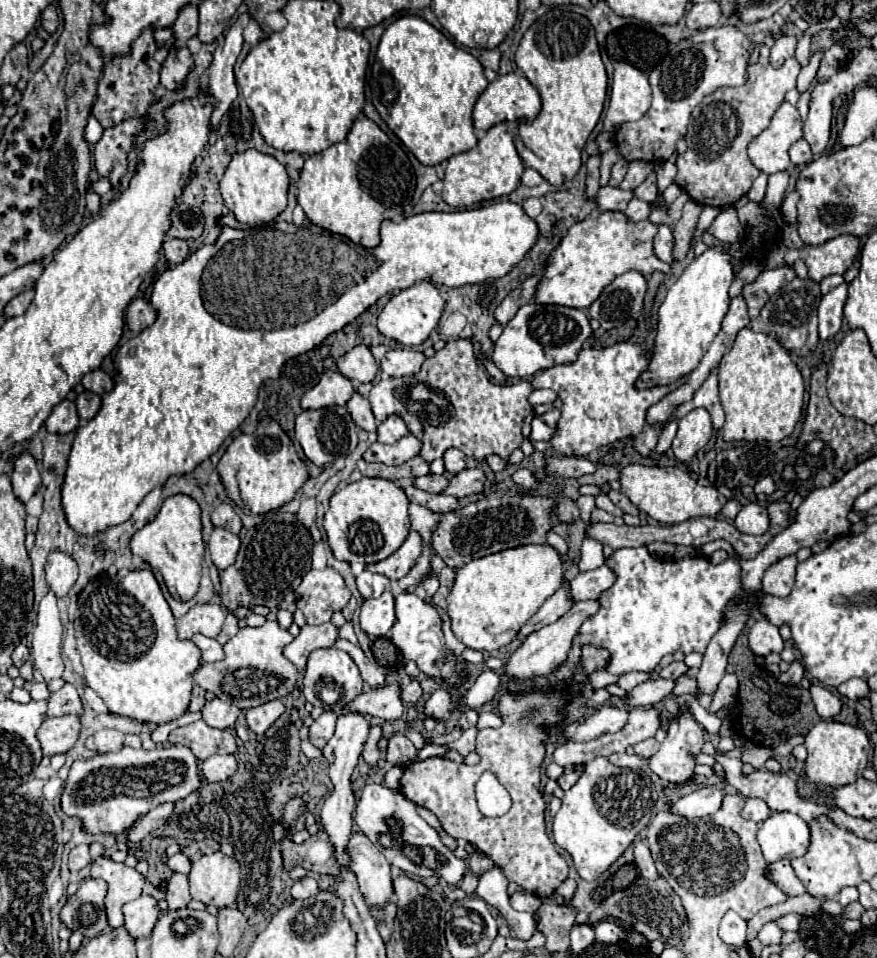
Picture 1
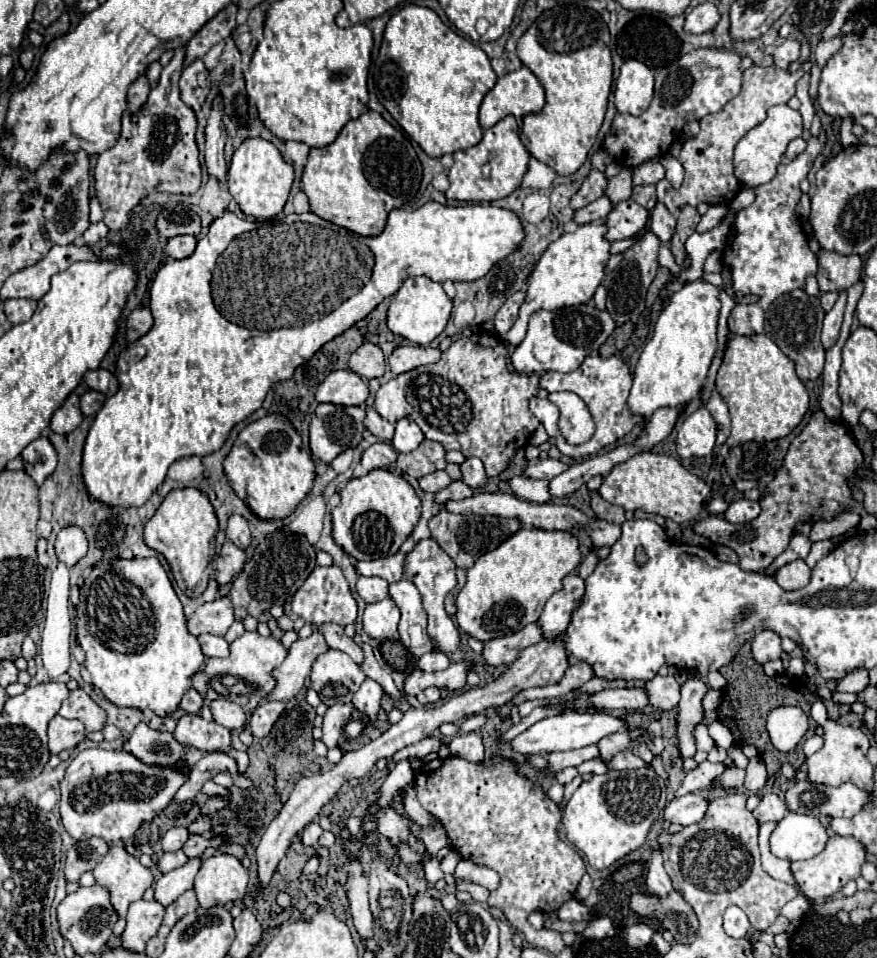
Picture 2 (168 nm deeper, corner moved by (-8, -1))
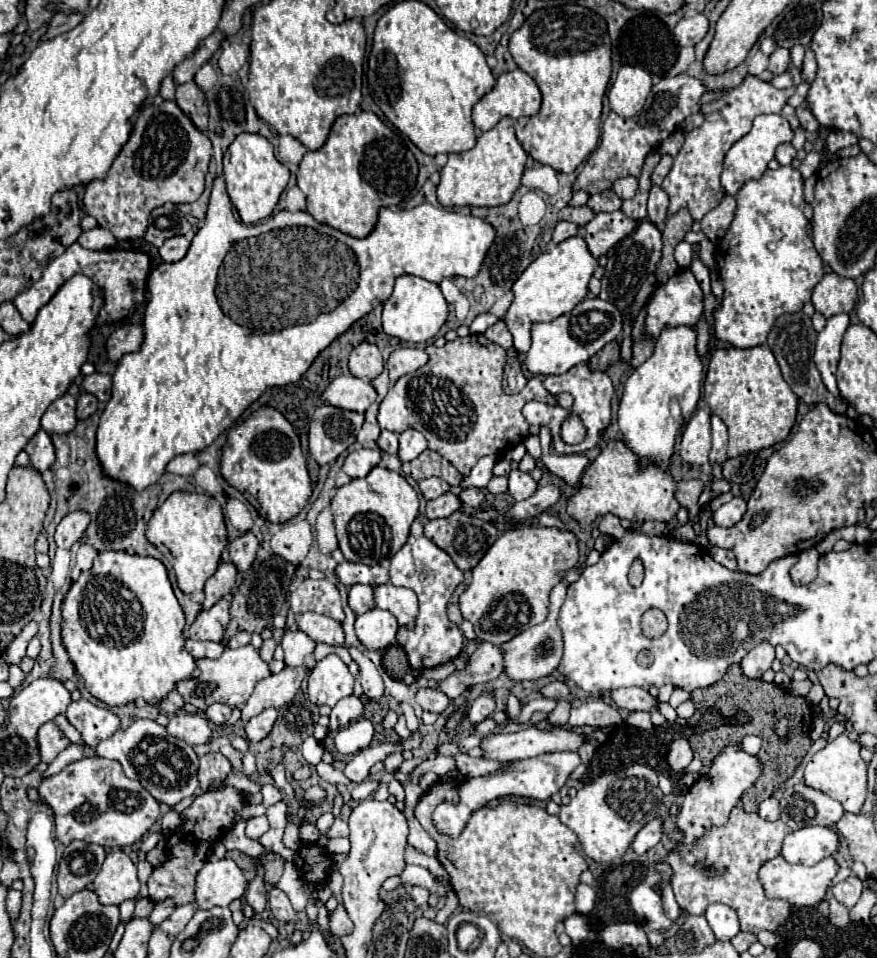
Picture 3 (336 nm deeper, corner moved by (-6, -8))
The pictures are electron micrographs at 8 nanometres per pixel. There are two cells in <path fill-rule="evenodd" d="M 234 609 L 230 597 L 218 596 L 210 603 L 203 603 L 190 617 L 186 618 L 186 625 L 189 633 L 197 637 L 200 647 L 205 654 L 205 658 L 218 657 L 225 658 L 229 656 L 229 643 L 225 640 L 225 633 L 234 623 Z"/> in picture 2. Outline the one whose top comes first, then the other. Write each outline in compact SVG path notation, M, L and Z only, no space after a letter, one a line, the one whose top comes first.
M218 596L210 603L203 603L193 615L186 618L186 625L189 633L195 637L205 633L225 636L234 621L230 597Z
M205 633L198 635L200 647L205 654L205 658L218 657L225 658L229 656L229 643L224 636L211 635Z

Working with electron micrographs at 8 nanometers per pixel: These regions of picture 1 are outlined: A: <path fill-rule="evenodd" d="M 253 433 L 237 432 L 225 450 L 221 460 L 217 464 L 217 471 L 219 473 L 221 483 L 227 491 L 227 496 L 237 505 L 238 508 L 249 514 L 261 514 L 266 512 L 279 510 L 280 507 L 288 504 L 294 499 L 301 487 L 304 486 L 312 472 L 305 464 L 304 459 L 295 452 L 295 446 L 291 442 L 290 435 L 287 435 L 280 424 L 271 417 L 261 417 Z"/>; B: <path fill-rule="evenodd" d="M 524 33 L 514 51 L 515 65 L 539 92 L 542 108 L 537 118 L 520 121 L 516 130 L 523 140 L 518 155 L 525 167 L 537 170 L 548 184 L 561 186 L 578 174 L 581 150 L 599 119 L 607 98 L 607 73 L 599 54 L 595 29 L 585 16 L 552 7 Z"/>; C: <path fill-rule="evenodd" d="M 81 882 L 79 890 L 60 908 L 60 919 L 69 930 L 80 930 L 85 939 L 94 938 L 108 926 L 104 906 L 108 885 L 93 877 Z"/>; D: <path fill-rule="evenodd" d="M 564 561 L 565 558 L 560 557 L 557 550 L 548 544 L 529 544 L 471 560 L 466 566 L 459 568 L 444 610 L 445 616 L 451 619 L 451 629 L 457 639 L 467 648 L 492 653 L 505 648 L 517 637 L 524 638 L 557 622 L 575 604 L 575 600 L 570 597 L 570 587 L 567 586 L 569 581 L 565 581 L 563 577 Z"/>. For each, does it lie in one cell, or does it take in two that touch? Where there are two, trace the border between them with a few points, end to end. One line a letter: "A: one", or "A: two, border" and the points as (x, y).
A: one
B: one
C: one
D: two, border (564, 580), (520, 628), (517, 632), (518, 636)

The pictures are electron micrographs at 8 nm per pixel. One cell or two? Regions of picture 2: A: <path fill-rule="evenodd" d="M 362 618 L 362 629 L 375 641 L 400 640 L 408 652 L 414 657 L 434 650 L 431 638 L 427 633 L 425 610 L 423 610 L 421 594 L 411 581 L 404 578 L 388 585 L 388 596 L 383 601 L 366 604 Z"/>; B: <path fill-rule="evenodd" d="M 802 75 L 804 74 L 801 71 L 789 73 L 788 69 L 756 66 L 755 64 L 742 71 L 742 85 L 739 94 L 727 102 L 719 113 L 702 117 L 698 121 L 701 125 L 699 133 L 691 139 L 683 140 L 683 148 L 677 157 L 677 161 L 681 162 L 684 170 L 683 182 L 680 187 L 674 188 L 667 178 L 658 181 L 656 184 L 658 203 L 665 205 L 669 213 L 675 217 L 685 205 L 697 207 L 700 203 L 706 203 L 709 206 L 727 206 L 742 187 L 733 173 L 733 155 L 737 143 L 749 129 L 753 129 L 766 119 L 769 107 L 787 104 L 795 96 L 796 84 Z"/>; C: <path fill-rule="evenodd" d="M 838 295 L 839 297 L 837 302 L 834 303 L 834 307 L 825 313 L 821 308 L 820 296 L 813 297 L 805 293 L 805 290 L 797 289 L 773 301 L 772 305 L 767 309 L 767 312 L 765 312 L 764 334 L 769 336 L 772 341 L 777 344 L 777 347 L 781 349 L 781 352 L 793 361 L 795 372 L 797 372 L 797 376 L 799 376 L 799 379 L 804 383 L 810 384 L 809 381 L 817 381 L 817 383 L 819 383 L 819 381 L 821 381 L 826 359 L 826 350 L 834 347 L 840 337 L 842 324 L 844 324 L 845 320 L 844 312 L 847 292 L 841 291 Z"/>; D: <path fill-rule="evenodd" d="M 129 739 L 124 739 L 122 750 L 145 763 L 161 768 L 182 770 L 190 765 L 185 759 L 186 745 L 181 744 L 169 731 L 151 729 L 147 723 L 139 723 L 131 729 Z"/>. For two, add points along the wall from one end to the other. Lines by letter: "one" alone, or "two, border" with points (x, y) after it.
A: two, border (388, 595), (399, 611), (397, 623), (398, 639)
B: one
C: two, border (826, 313), (821, 324), (819, 336), (820, 343), (826, 349)
D: one

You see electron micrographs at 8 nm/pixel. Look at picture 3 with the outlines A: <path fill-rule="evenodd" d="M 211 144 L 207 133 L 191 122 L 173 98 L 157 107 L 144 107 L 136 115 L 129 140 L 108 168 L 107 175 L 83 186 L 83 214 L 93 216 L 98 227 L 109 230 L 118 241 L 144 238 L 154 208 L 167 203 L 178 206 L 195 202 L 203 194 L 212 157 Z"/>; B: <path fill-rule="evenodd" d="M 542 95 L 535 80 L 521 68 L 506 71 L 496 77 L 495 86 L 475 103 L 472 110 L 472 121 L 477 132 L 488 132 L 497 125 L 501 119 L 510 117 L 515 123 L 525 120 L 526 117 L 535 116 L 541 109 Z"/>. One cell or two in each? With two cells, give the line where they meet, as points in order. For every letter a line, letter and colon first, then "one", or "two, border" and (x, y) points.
A: one
B: one

